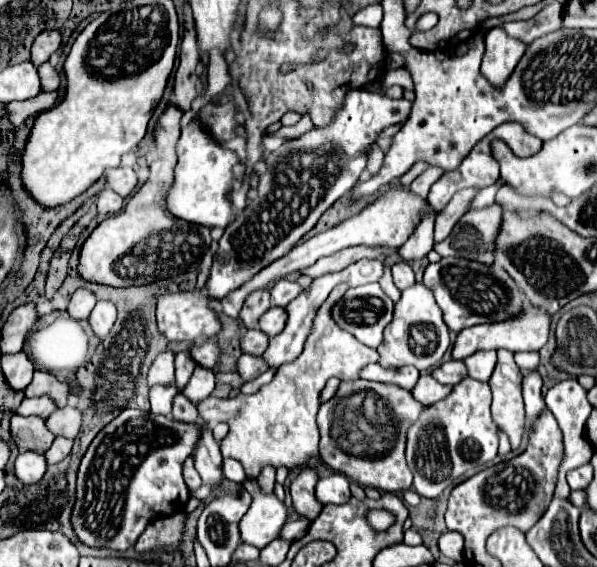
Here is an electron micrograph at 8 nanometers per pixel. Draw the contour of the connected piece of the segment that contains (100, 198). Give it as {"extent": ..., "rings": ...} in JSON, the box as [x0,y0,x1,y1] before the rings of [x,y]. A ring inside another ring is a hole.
{"extent":[97,189,123,215],"rings":[[[103,189],[97,195],[97,211],[103,215],[111,215],[111,213],[119,213],[123,209],[123,199],[113,193],[111,189]]]}

